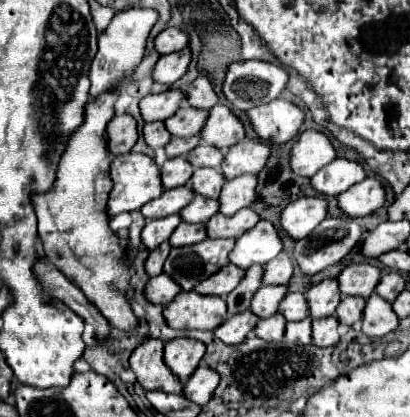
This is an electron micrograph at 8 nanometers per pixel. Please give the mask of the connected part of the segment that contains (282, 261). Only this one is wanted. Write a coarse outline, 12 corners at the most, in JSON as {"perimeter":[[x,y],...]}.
{"perimeter":[[281,252],[265,264],[263,284],[287,284],[293,258]]}

